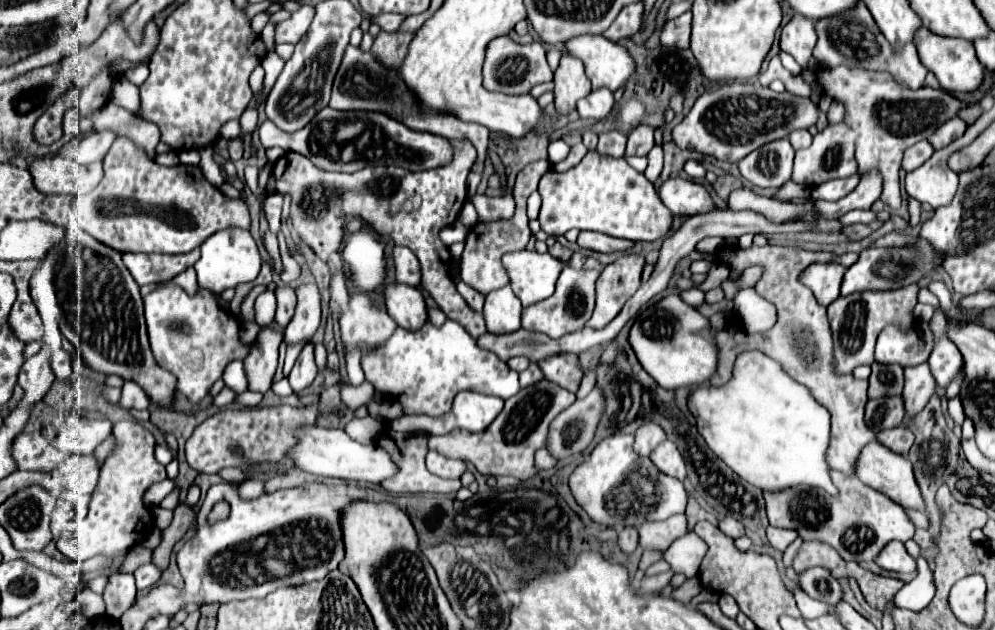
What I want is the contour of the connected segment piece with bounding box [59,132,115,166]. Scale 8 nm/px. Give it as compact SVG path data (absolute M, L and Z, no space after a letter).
M93 132L93 134L85 136L75 150L73 150L73 144L67 144L67 146L63 146L63 148L59 150L59 154L77 160L77 162L83 164L83 166L93 164L93 162L103 162L103 158L105 158L105 154L109 152L113 140L115 140L113 134Z

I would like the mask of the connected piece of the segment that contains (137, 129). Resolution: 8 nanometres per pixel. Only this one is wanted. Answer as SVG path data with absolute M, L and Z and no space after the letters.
M113 102L97 110L97 114L89 116L95 122L97 130L111 130L115 136L127 136L137 148L141 148L151 160L155 160L159 128L153 122L137 118L135 114L123 110L121 106L115 106Z

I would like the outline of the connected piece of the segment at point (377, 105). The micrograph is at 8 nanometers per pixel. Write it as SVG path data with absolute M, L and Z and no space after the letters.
M349 44L345 48L343 62L341 62L337 76L335 76L335 82L333 82L329 106L335 108L335 110L375 110L375 112L387 114L389 118L393 118L393 120L397 120L397 122L401 122L401 124L405 124L413 130L431 132L431 134L439 134L439 136L453 138L453 140L469 140L479 154L471 172L482 173L484 171L487 144L491 140L491 132L485 126L475 124L475 122L465 122L451 112L437 112L437 110L427 108L417 98L417 94L405 84L399 68L387 70L373 52L363 52L359 46Z

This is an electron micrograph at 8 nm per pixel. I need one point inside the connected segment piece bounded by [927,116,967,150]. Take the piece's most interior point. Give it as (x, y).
(946, 133)

